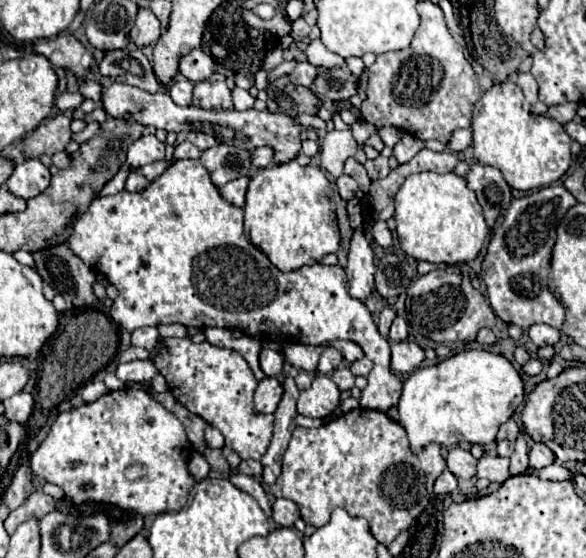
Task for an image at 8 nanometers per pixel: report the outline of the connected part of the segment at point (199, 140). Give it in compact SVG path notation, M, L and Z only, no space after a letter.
M188 132L188 140L190 140L194 146L198 146L200 150L206 150L206 148L212 148L212 146L218 144L216 138L212 138L212 136L204 134L204 132Z

